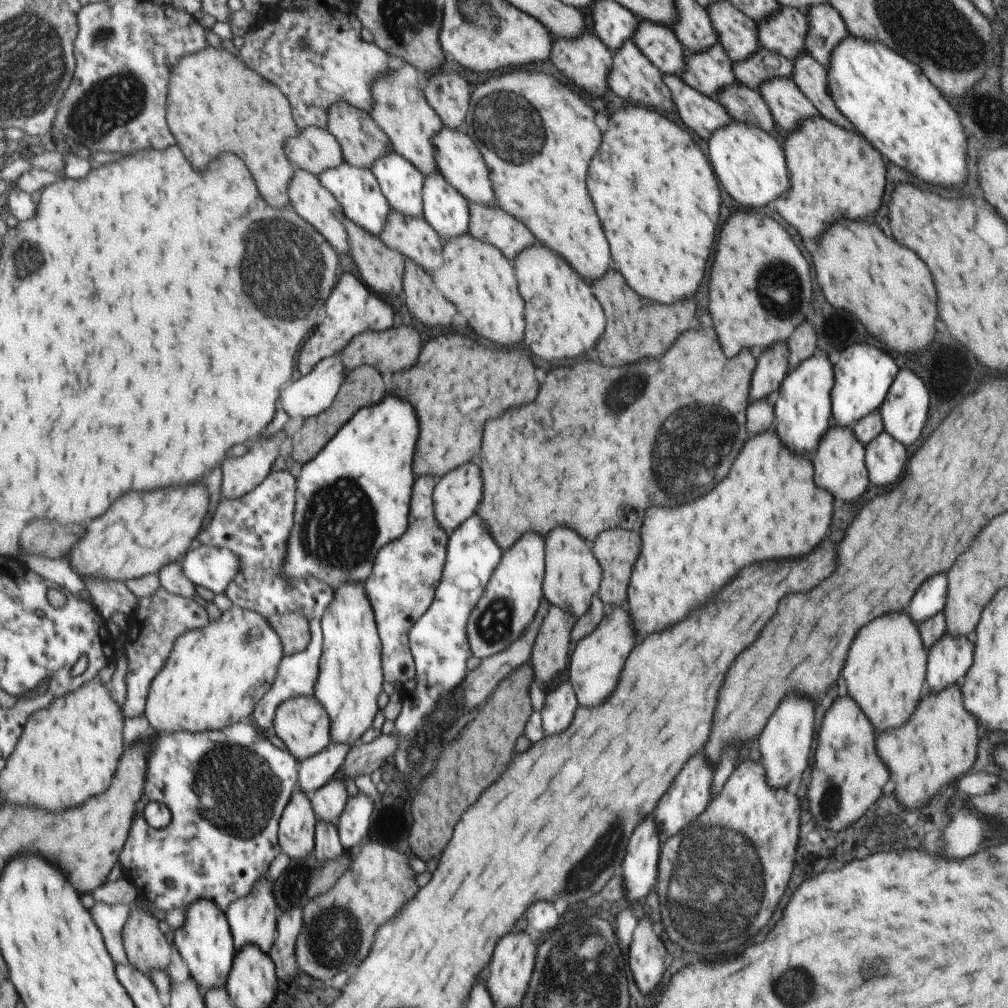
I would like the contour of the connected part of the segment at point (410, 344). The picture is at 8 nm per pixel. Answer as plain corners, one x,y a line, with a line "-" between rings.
399,323
395,328
389,328
386,331
365,331
361,335
354,336
347,343
347,348
342,354
343,364
347,371
361,367
363,364
373,366
373,368
379,369
379,372
406,371
414,366
415,358
419,354
419,334
413,328
407,328
407,325

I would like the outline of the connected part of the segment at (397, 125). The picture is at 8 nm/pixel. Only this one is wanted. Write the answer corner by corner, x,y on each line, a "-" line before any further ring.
390,58
390,70
375,80
373,84
374,106
369,110
375,124
383,130
393,145
393,150
401,153
422,173
422,176
433,175
437,171
437,157
433,138
442,128
442,120
431,108
425,94
417,88
415,67
405,60

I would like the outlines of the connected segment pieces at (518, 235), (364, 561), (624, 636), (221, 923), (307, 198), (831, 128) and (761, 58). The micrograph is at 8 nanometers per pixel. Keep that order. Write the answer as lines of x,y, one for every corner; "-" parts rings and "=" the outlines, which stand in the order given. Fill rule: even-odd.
470,204
470,231
479,242
493,244
507,260
511,260
527,246
535,242
535,238
519,224
515,218
507,216
499,206
481,206
=
386,396
381,403
373,404
373,406
363,407
349,420
345,427
335,435
325,447
325,450
311,460
310,463
302,465
298,473
298,506
295,511
294,532
291,535
290,551
287,552
287,568
283,568
281,573
286,579
305,580
309,576
313,576
321,585
329,586
333,592
337,588
343,587
343,584
351,583
359,584
369,576
371,566
373,566
373,558
377,554
377,550
384,544
390,543
391,540
397,540
407,528
407,504
409,504
409,492
411,492
411,484
413,484
413,476
411,476
411,456
413,456
413,446
415,446
415,438
417,438
417,420
415,414
411,410
409,404
403,402
402,397
=
613,606
611,609
612,613
605,614
591,634
576,642
570,656
570,667
565,673
564,678
574,690
577,704
585,708
593,708
601,704
613,692
623,662
633,646
633,632
625,608
=
197,900
191,907
185,908
185,924
174,932
174,944
203,996
211,988
226,988
238,950
227,914
215,900
=
303,168
295,169
295,176
291,180
289,192
291,206
295,207
299,216
313,224
339,254
347,254
350,245
345,223
346,213
343,206
339,204
339,200
335,198
335,194
319,180
318,176
309,170
303,170
=
819,114
810,120
803,120
793,132
785,133
783,148
787,148
787,168
791,168
791,192
787,192
787,196
779,196
779,200
770,205
773,215
777,212
787,224
791,224
801,240
817,240
829,224
841,218
865,220
875,214
885,190
885,168
879,151
865,137
853,129
839,128
=
759,45
757,52
741,62
732,62
736,80
747,88
758,90
763,80
789,77
793,71
791,61
778,53
769,52

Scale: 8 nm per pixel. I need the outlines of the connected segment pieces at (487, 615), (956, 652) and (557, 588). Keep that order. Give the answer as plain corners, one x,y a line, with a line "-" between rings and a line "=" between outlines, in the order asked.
527,534
515,548
503,551
501,560
491,572
478,603
469,612
465,632
473,656
486,659
497,654
522,635
533,622
541,600
543,578
543,540
537,534
=
943,634
928,651
927,692
941,692
965,678
971,666
973,644
965,638
951,638
=
555,528
555,532
547,534
546,578
543,579
543,592
546,594
548,605
559,606
571,612
571,616
583,616
593,602
593,594
597,592
602,570
587,542
583,542
569,528

